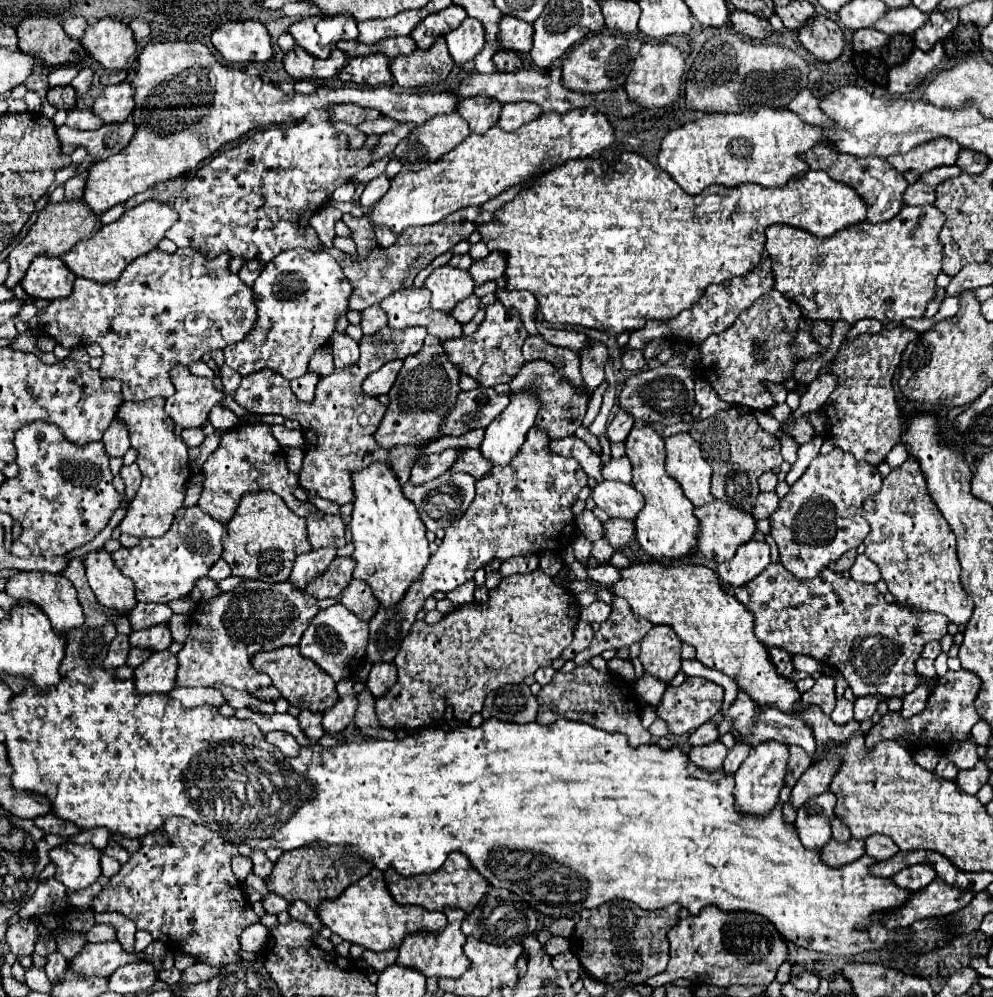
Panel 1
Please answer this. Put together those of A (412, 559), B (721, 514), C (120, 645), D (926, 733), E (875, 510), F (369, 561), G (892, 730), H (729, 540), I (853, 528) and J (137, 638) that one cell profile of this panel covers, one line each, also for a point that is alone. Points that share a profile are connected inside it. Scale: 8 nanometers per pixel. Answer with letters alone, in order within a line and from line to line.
A F
B H
C
D G
E
I
J

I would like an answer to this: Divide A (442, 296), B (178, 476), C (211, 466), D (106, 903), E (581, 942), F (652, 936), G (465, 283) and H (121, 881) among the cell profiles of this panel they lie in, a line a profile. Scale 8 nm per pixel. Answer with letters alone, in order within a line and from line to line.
A G
B
C
D H
E F

